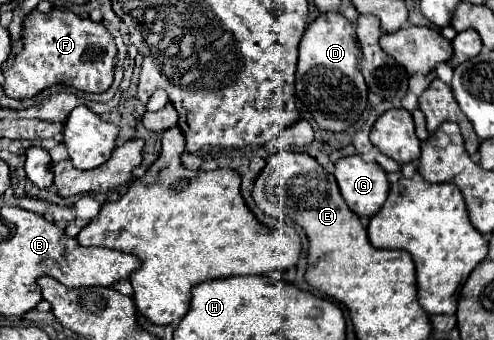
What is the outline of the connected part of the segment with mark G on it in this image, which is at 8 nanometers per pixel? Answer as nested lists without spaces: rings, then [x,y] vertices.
[[[360,155],[336,161],[334,177],[348,207],[358,217],[372,217],[380,211],[388,197],[390,183],[386,171],[378,163],[368,163]]]

